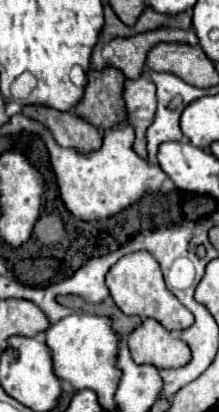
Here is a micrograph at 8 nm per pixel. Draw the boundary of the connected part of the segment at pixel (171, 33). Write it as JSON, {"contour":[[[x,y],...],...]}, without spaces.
{"contour":[[[156,28],[130,38],[114,38],[110,42],[100,40],[92,50],[92,66],[100,70],[100,66],[108,66],[108,62],[112,62],[112,66],[120,68],[126,78],[138,78],[142,74],[148,50],[158,42],[188,42],[196,46],[198,36],[192,28]]]}

